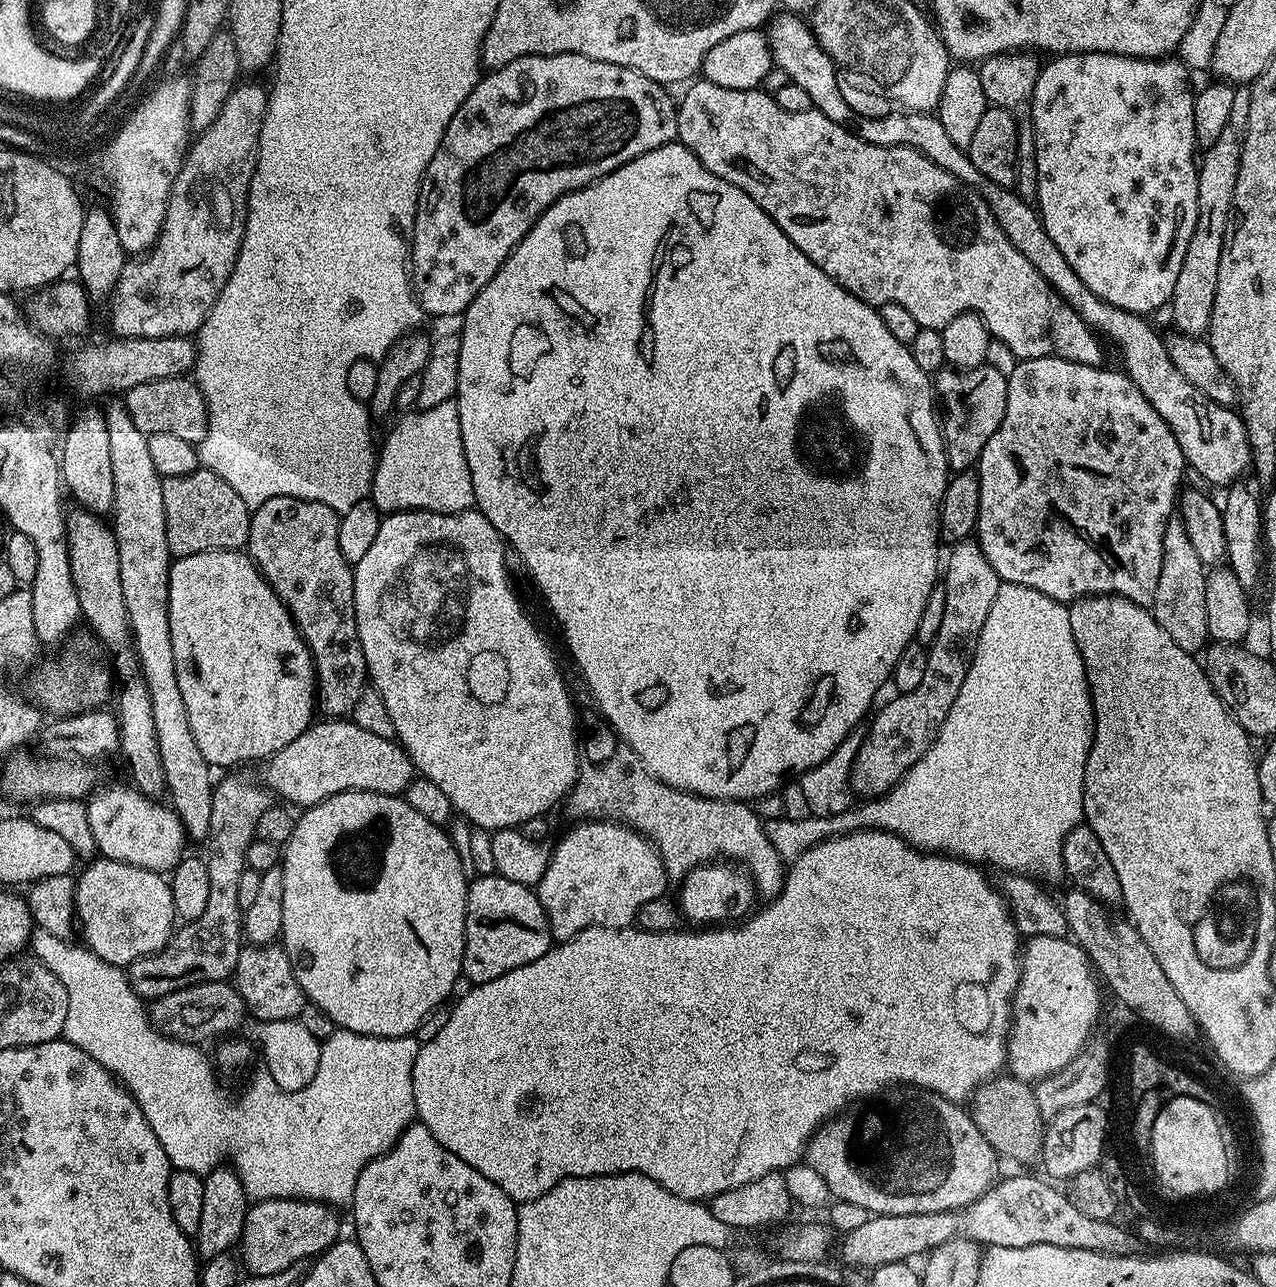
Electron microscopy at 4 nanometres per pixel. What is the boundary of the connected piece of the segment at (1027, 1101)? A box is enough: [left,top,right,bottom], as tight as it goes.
[970,1074,1046,1164]

